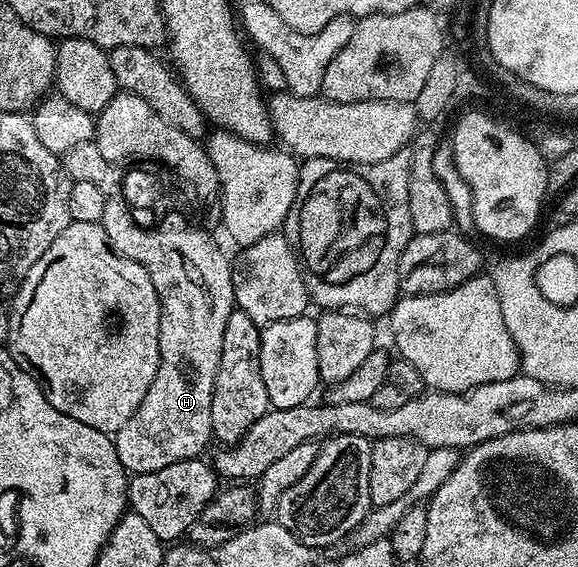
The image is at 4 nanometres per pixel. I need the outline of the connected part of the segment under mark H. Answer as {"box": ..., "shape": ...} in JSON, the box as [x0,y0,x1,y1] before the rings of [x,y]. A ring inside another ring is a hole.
{"box":[114,304,230,475],"shape":[[[228,304],[214,306],[214,314],[206,310],[207,317],[199,320],[175,322],[166,320],[160,331],[160,367],[154,376],[154,384],[150,384],[150,392],[138,404],[134,416],[122,424],[120,431],[114,436],[118,460],[122,460],[124,469],[129,475],[158,472],[158,468],[166,468],[170,464],[178,464],[182,460],[199,458],[205,452],[212,436],[212,393],[216,383],[218,364],[222,360],[222,339],[226,332],[226,323],[230,318]]]}

